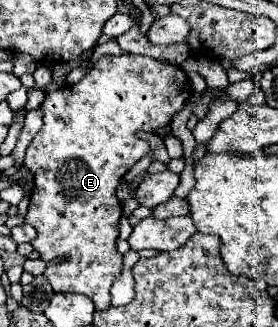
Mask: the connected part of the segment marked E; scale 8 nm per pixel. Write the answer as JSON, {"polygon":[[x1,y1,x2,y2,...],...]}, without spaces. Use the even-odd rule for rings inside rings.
{"polygon":[[132,53,104,55,82,81,46,95,40,107,44,113,44,127,30,141,24,157,24,165,34,173,34,193,30,195,26,223,38,231,32,245,40,251,40,257,48,261,44,275,54,291,86,295,94,301,98,311,110,305,110,287,120,277,124,263,122,255,116,253,118,221,122,217,116,187,124,173,150,151,148,141,138,139,136,131,144,129,156,135,162,127,172,123,174,115,182,111,190,97,192,87,188,85,184,69,168,61]]}

